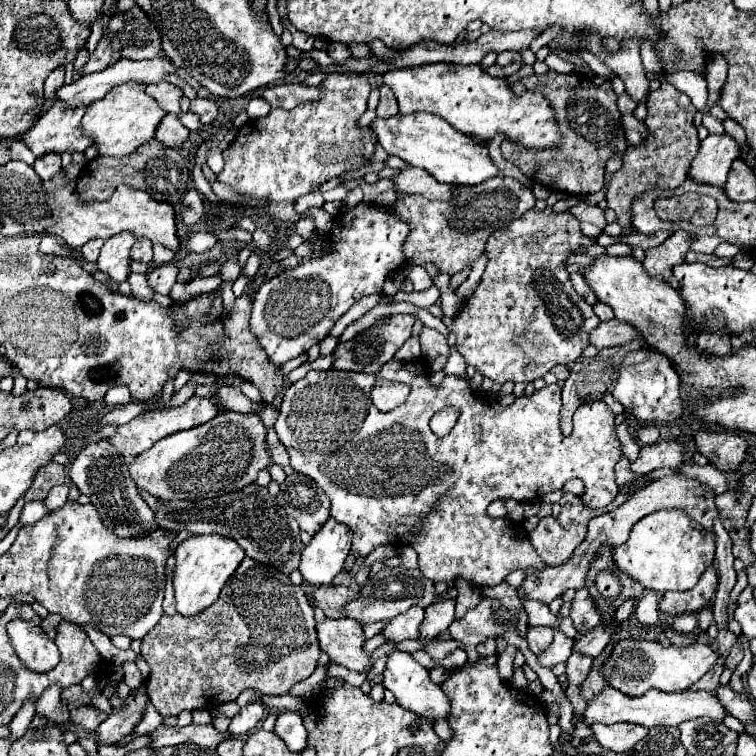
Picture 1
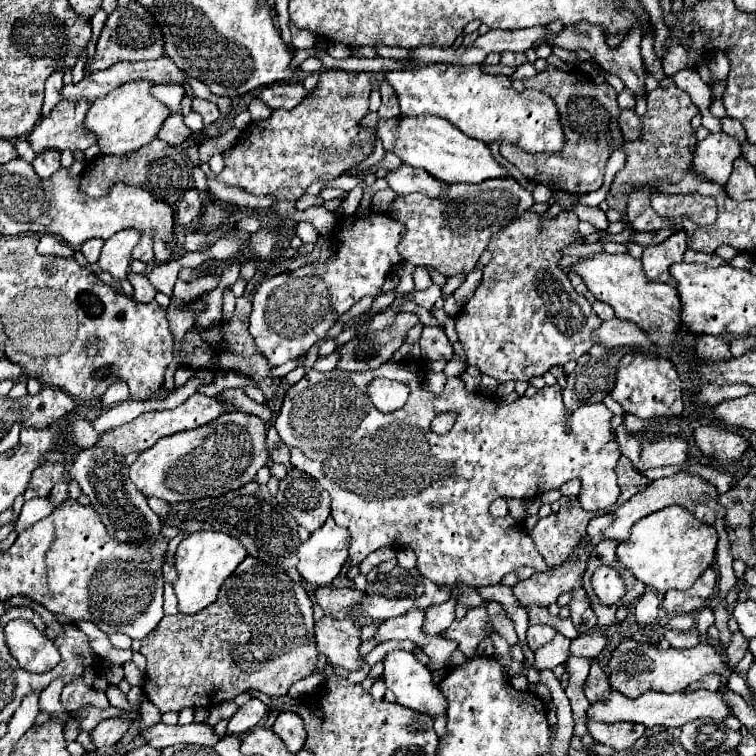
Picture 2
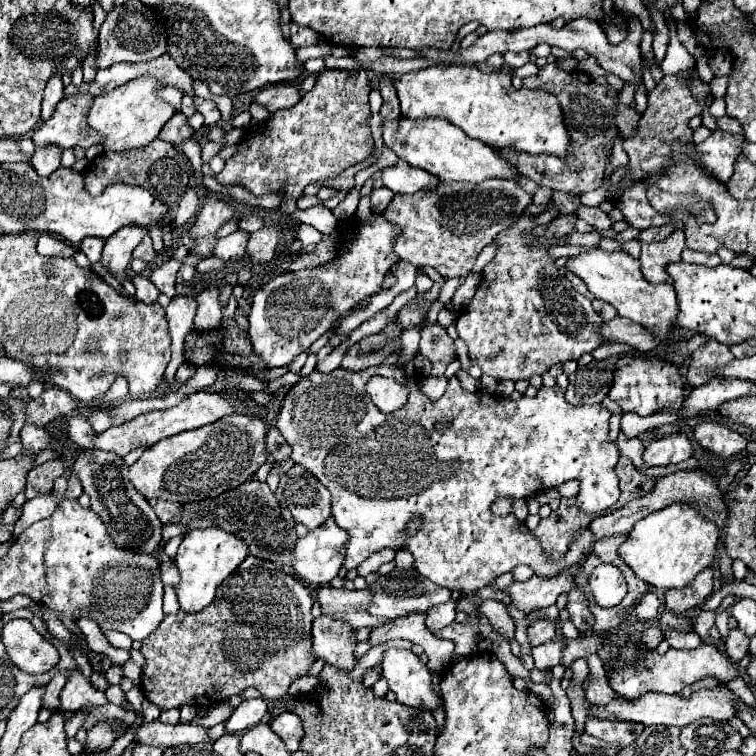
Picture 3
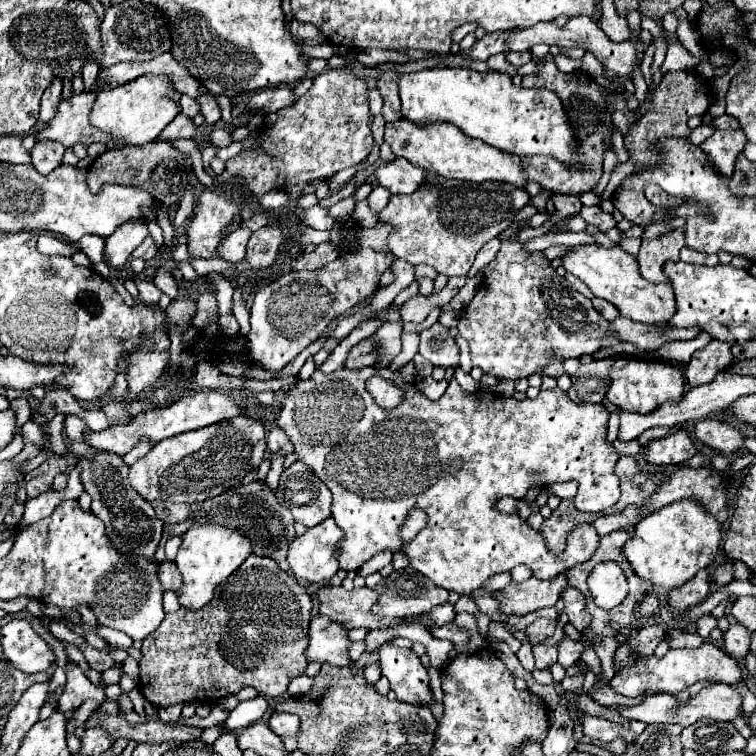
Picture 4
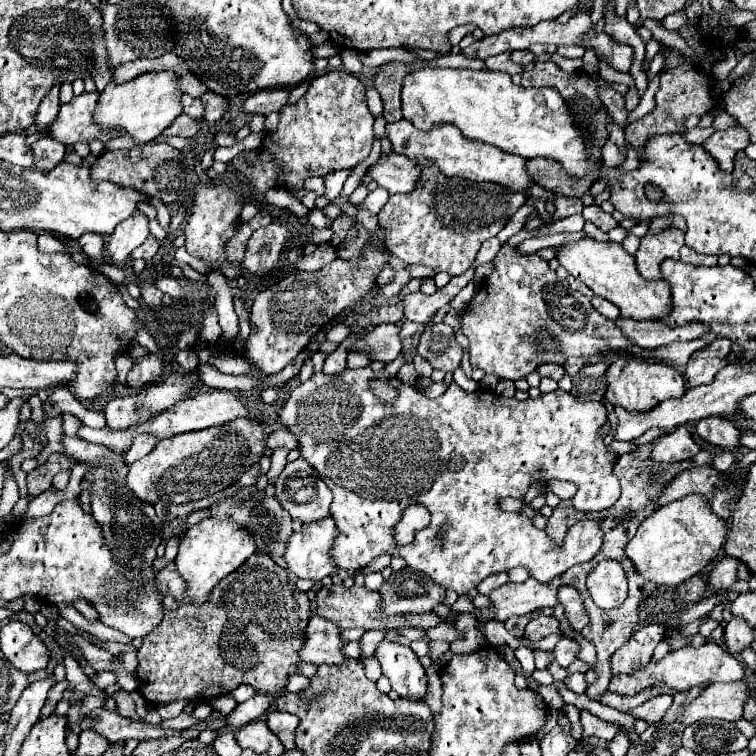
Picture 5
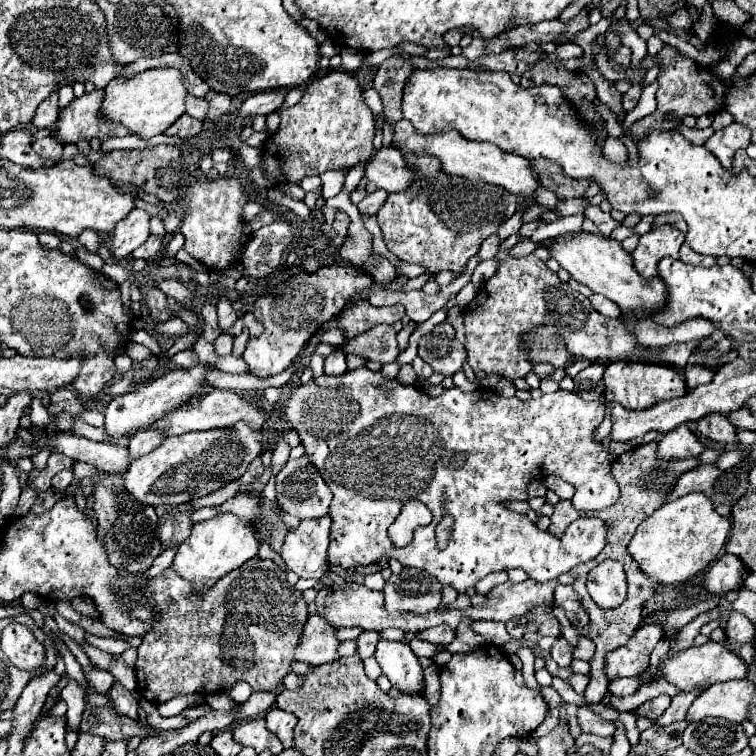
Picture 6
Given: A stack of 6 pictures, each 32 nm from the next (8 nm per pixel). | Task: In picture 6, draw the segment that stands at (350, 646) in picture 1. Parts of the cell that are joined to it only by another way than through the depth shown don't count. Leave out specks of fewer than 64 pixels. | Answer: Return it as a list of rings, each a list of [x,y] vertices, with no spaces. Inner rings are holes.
[[[308,616],[304,624],[304,632],[300,636],[300,644],[294,652],[296,660],[308,662],[312,666],[338,660],[338,640],[334,636],[334,628],[320,616]]]

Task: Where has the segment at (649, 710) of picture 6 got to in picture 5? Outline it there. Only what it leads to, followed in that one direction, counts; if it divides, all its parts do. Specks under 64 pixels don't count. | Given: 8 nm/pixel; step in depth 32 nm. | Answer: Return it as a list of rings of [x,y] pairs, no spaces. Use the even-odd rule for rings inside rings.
[[[662,694],[652,698],[652,700],[646,700],[642,706],[630,710],[630,714],[634,718],[642,718],[642,720],[654,724],[654,722],[660,722],[664,718],[664,714],[666,714],[666,710],[670,708],[672,702],[673,697],[671,695]]]

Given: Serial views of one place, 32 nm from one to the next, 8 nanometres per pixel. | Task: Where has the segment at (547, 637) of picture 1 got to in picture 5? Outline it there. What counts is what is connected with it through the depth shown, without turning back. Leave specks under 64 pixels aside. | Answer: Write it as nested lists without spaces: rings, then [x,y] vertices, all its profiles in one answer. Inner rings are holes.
[[[534,612],[532,620],[526,626],[524,638],[528,642],[538,642],[540,638],[550,636],[550,634],[556,634],[556,632],[558,632],[558,620],[554,616],[544,616],[544,614]]]

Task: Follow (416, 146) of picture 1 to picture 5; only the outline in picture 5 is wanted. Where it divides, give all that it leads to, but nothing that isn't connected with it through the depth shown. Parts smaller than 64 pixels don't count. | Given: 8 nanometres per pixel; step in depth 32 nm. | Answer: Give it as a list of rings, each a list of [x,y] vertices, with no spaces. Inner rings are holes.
[[[400,120],[386,126],[392,142],[392,150],[398,154],[404,154],[412,160],[424,160],[424,162],[436,162],[442,174],[446,176],[458,176],[472,182],[494,182],[504,188],[512,188],[512,192],[524,192],[530,196],[530,188],[534,186],[534,180],[528,174],[526,162],[522,156],[502,152],[500,148],[492,144],[484,144],[480,140],[468,140],[462,136],[460,130],[446,124],[442,128],[434,128],[430,132],[420,132],[414,128],[412,122]]]

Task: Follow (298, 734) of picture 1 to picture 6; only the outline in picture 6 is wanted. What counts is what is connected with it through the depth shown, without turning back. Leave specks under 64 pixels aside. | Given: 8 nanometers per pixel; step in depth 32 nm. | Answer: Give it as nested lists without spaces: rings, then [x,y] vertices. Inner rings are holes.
[[[272,708],[266,714],[266,728],[278,736],[278,740],[284,744],[284,748],[292,748],[292,738],[294,738],[294,726],[296,726],[296,716],[290,712],[284,712],[280,708]]]

